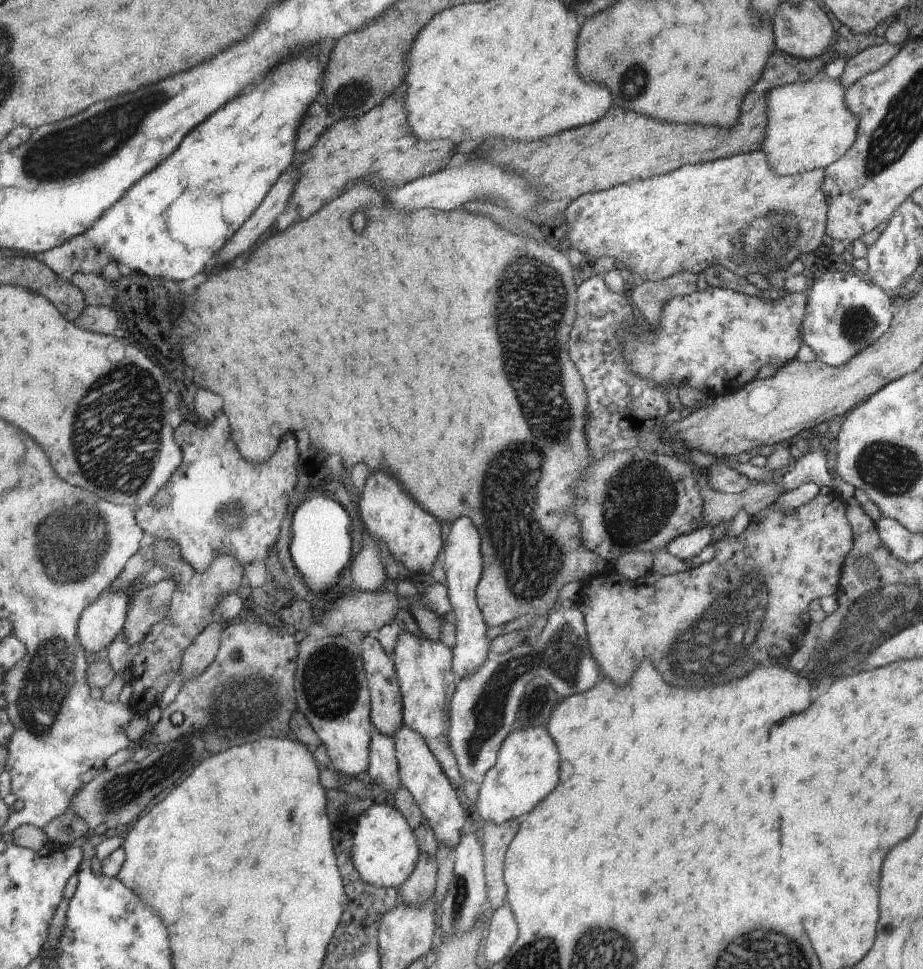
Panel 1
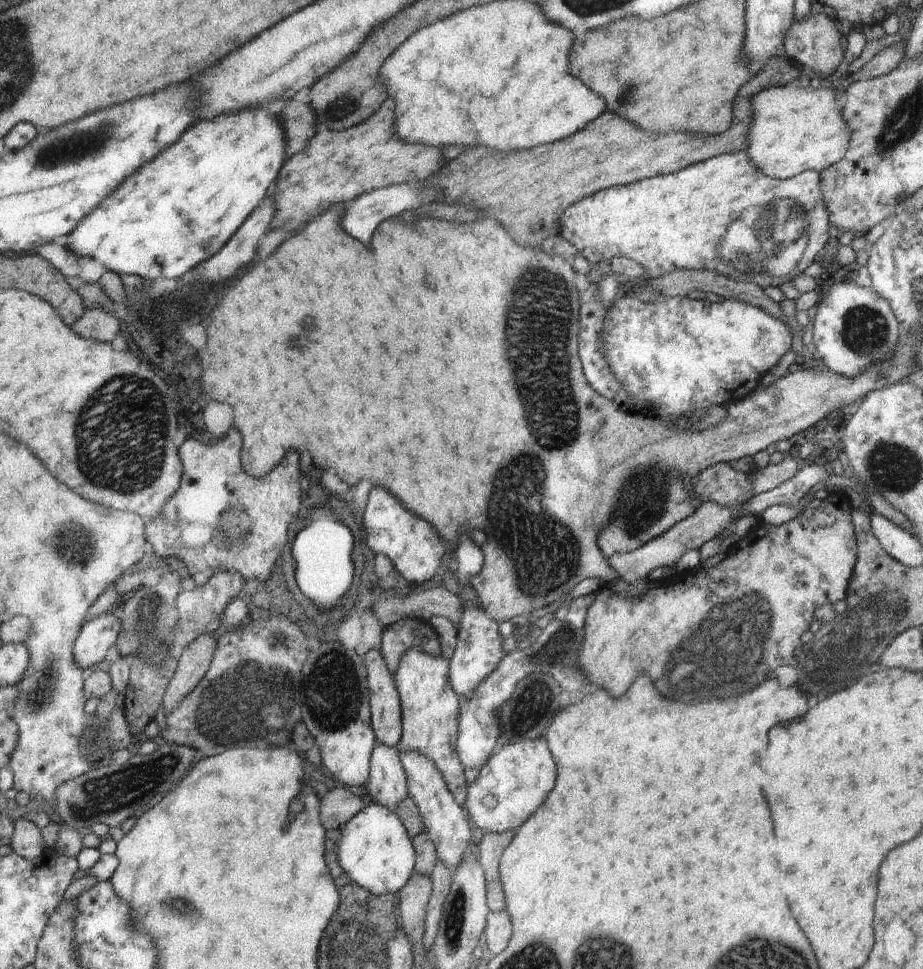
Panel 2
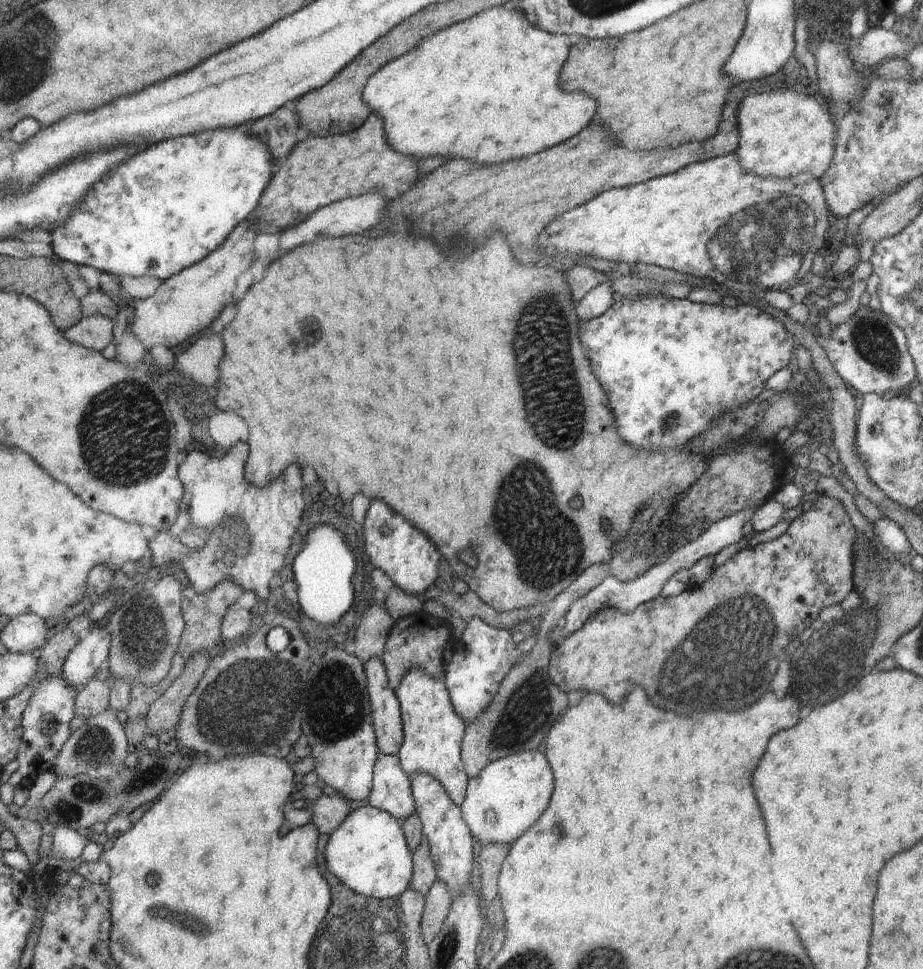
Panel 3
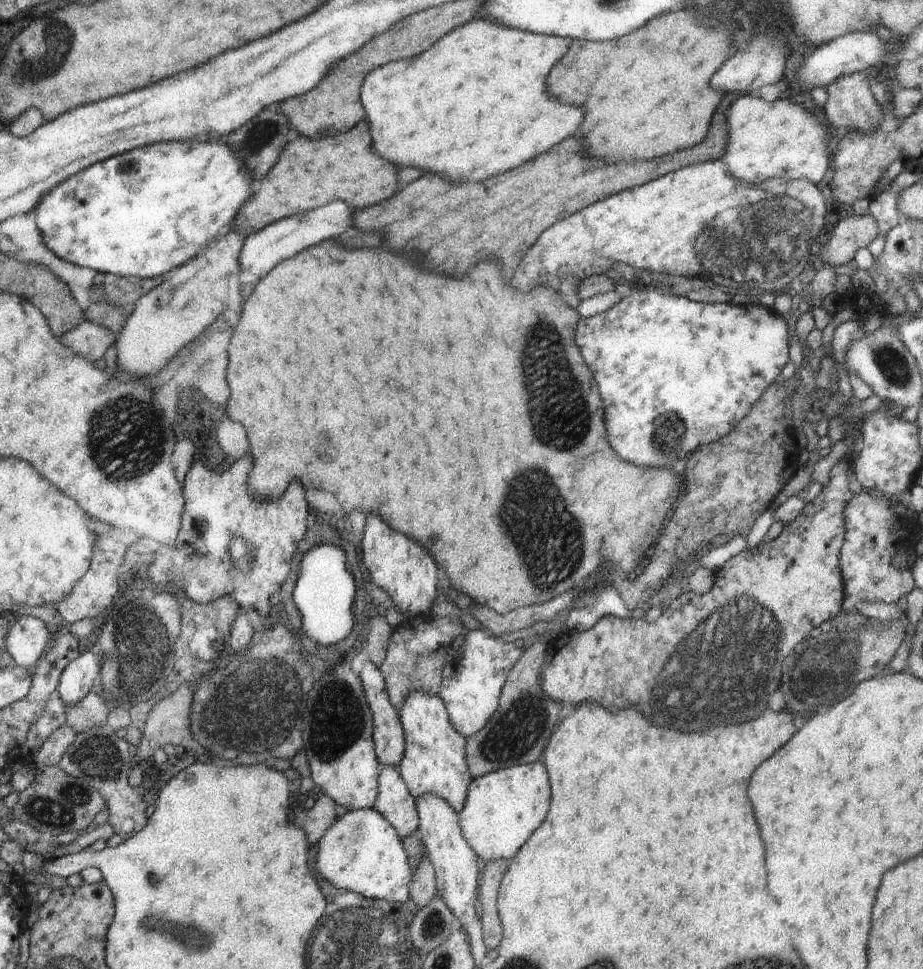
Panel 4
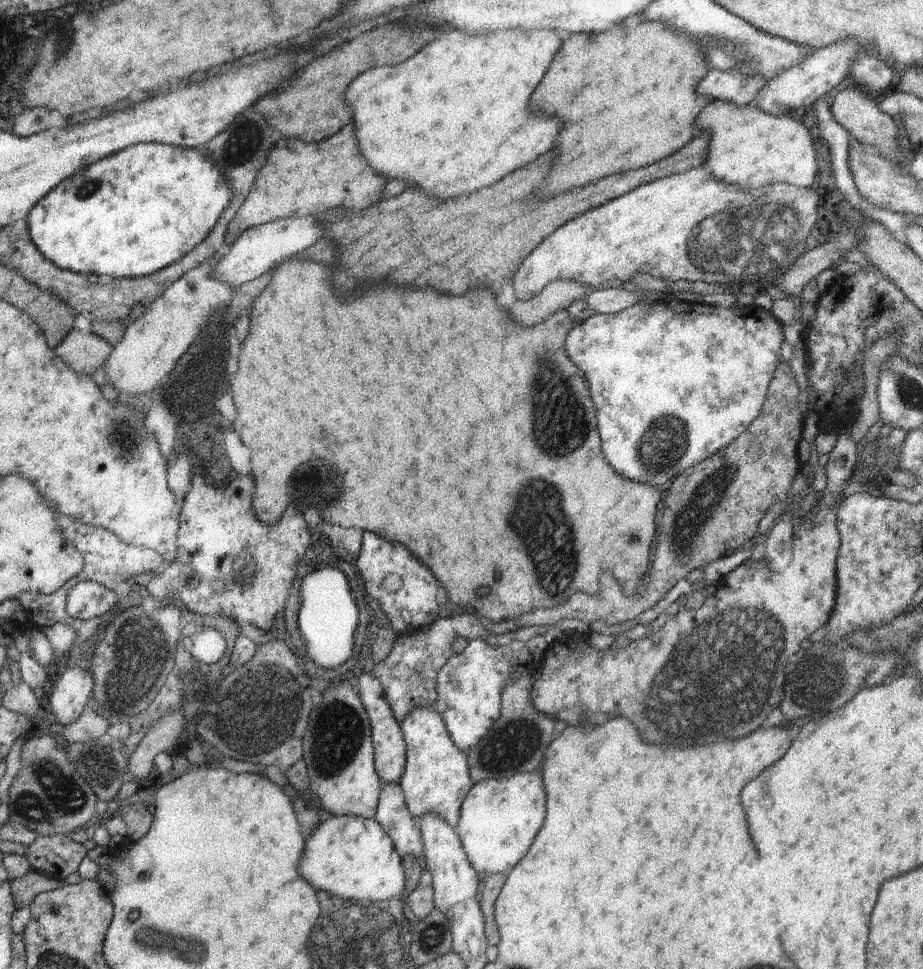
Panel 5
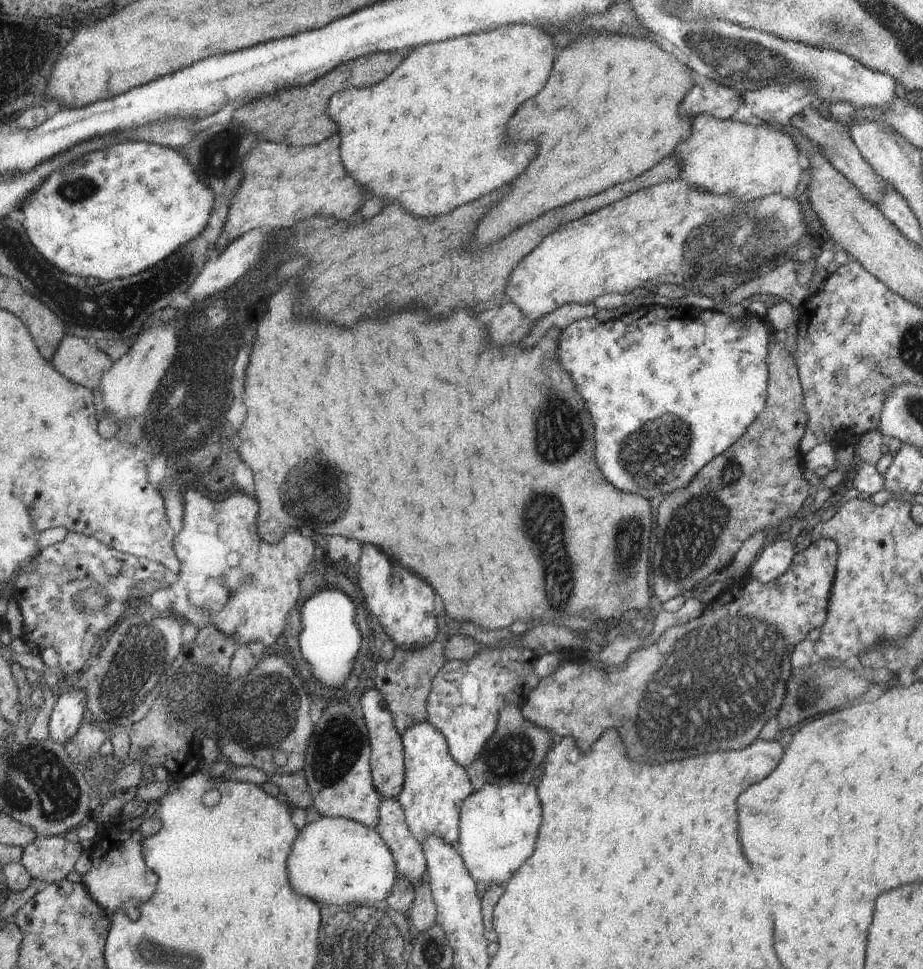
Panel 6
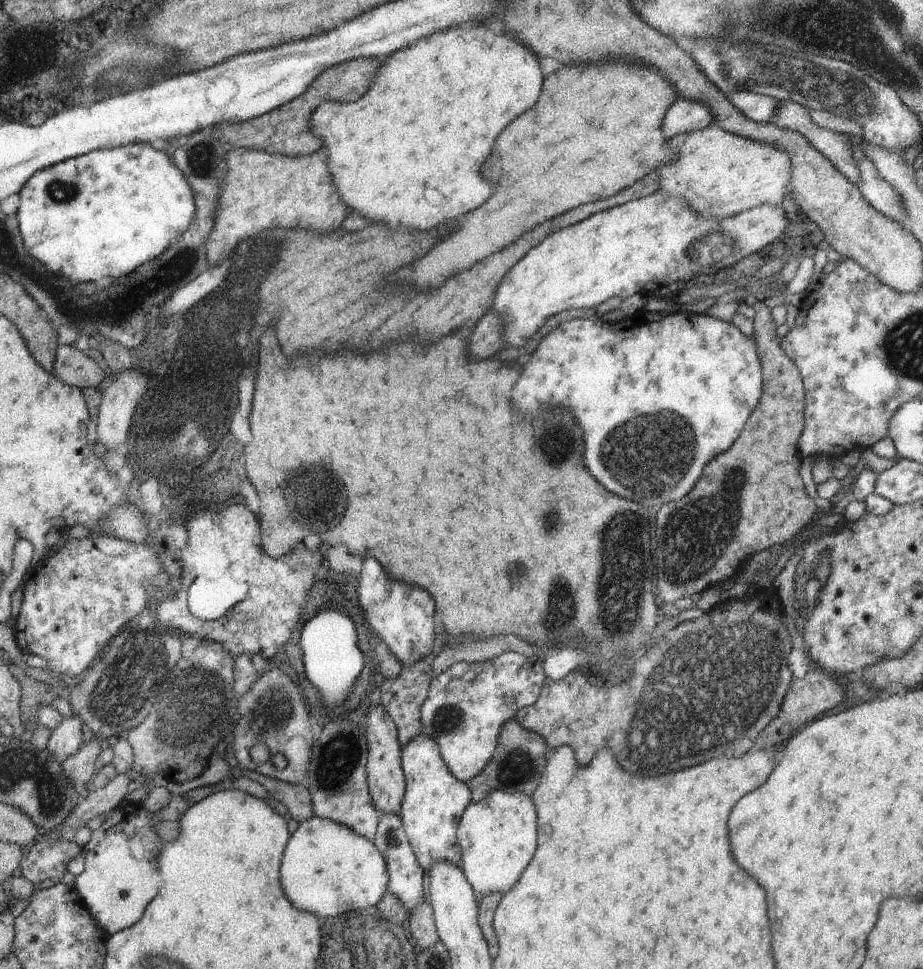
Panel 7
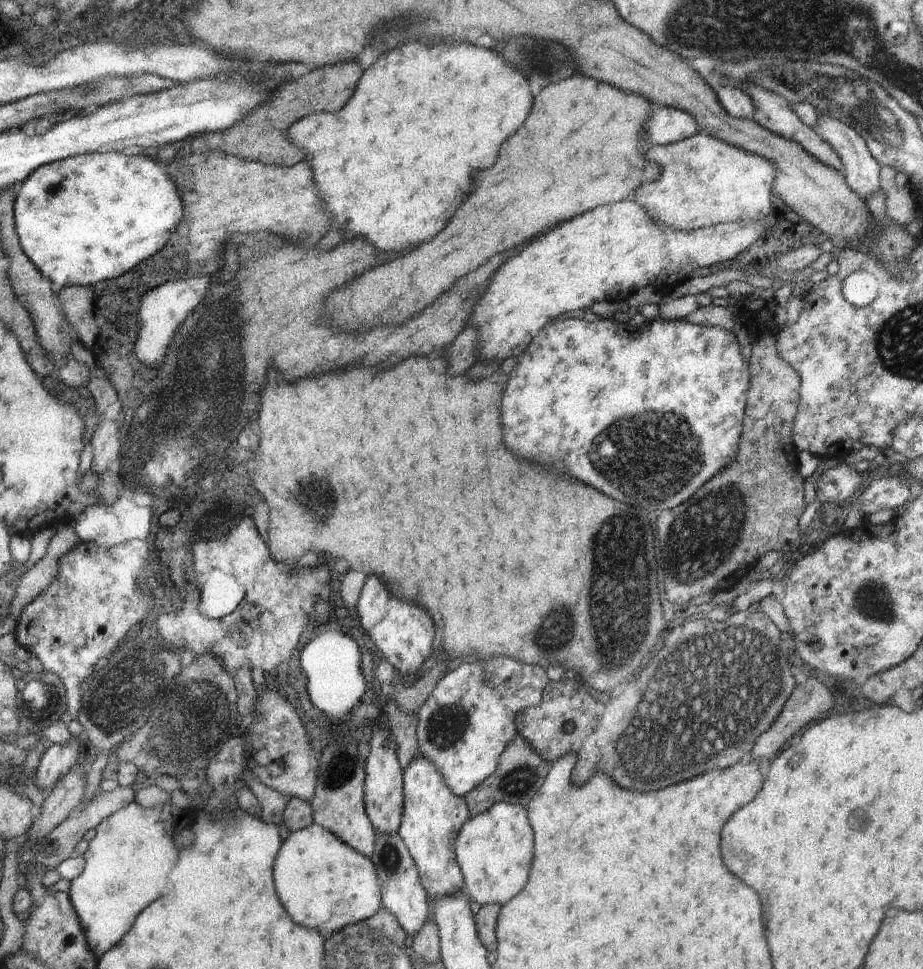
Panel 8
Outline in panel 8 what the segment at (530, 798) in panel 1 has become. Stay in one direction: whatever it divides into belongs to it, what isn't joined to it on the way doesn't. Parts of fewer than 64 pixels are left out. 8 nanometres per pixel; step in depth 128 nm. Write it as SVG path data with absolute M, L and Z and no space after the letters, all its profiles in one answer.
M507 801L496 802L487 812L470 817L459 831L455 854L460 866L464 890L481 905L504 905L520 892L529 878L533 862L535 835L527 808Z

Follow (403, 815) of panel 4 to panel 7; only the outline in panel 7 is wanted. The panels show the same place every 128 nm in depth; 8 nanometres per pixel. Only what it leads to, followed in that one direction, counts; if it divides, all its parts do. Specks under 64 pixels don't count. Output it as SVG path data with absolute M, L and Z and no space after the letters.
M383 814L380 824L377 826L373 843L386 862L386 870L388 870L389 876L388 893L394 894L404 904L406 912L411 913L416 906L420 906L425 901L422 886L425 874L418 864L418 859L414 856L414 851L410 846L400 817L396 814Z

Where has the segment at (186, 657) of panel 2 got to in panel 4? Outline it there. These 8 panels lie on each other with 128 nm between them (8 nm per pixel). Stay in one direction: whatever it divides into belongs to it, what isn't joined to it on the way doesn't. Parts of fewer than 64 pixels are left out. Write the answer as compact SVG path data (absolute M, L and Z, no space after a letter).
M181 684L174 694L166 696L164 700L160 700L160 702L154 706L154 710L150 712L148 720L145 722L140 744L134 749L135 762L141 760L152 761L154 750L164 748L166 744L182 746L184 750L194 750L194 752L198 754L204 754L204 752L206 752L206 750L192 738L190 732L190 711L193 691L194 690L190 688L190 684Z

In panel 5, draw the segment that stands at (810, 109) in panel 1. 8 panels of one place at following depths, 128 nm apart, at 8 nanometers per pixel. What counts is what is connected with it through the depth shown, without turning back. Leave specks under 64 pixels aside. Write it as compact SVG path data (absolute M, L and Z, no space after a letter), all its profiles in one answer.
M713 100L700 112L694 132L708 132L708 156L702 164L716 180L725 184L736 184L741 187L760 190L773 184L789 184L796 188L813 188L818 181L818 162L816 150L808 128L796 115L772 116L752 106L736 106L729 102Z

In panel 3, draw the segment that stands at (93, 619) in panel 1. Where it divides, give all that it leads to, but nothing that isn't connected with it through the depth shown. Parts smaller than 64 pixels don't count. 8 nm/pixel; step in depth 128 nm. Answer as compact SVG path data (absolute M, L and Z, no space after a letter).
M91 626L79 635L78 644L72 648L62 665L62 678L68 686L77 689L99 677L109 658L110 632L106 627Z

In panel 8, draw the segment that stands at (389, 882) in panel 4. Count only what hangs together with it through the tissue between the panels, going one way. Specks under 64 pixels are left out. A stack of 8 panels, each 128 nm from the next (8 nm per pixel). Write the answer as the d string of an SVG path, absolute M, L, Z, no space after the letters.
M317 823L291 833L286 840L283 840L282 847L276 856L273 878L276 894L280 902L284 904L284 908L288 910L288 914L292 916L292 920L296 920L302 926L316 928L320 930L322 936L328 938L342 928L369 920L382 909L382 888L370 857L357 852L354 847L344 843L334 833Z

